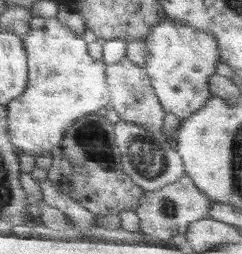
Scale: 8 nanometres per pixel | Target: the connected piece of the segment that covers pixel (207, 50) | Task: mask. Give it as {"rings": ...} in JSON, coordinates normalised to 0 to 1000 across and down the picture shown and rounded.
{"rings":[[[690,63],[640,102],[603,165],[620,193],[603,268],[649,374],[694,437],[731,449],[756,480],[773,476],[888,378],[872,350],[872,307],[905,287],[901,256],[921,228],[905,150],[855,118],[818,118],[789,94],[731,87],[723,71]]]}

